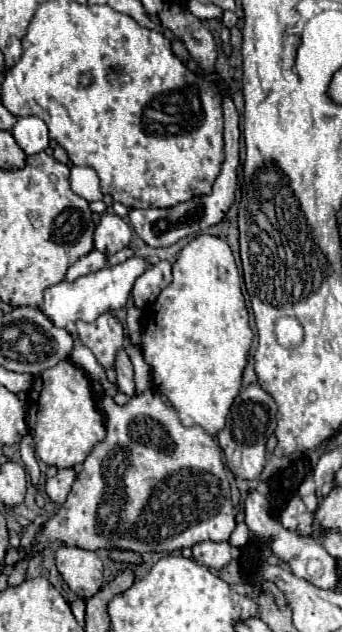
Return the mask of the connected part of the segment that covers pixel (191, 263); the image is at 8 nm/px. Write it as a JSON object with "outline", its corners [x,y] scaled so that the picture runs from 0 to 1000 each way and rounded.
{"outline":[[[576,372],[523,397],[500,451],[430,492],[418,543],[447,606],[518,647],[535,672],[588,672],[623,691],[658,676],[734,549],[722,511],[705,441],[670,388],[629,372]]]}

